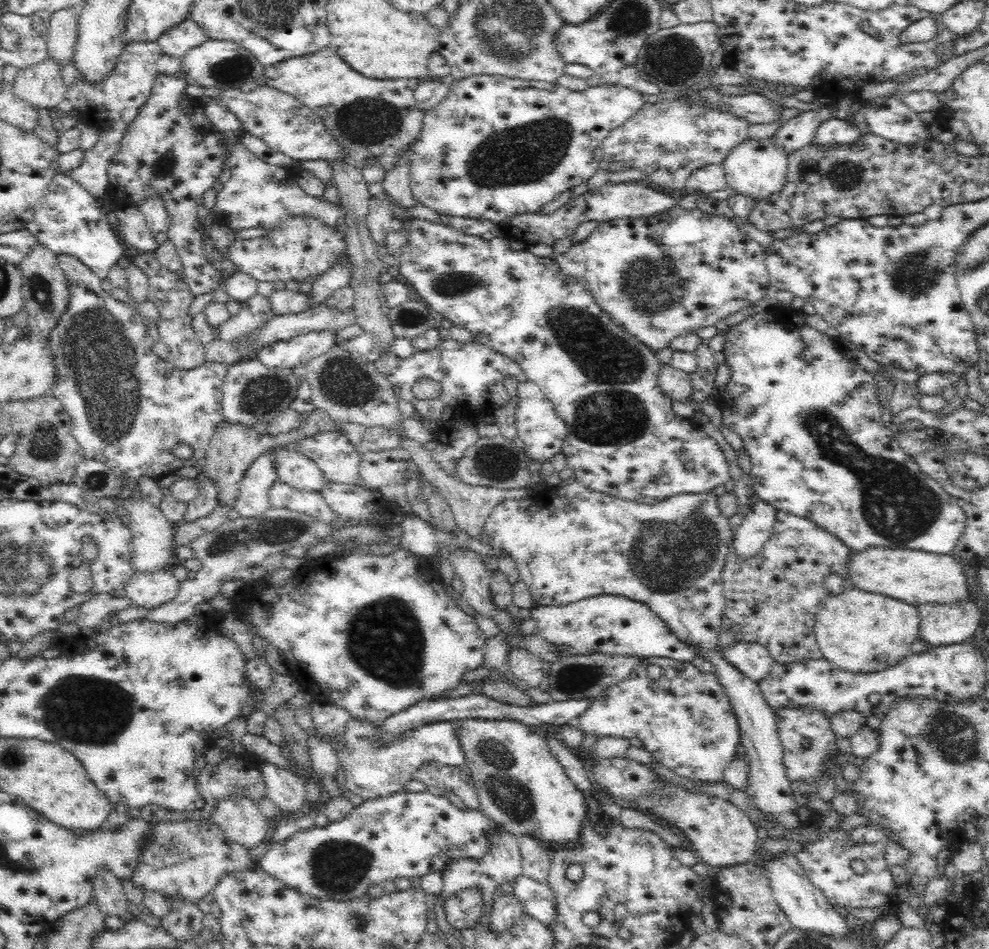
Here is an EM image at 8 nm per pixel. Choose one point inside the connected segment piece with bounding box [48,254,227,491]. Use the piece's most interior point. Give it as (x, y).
(126, 413)

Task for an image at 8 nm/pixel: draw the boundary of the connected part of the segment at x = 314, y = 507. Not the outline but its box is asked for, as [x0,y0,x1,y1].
[269,480,338,524]

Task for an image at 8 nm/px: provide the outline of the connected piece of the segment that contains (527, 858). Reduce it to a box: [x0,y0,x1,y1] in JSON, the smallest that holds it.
[517,835,551,884]

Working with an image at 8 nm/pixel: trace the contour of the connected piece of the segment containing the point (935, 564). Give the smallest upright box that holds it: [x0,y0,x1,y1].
[848,548,970,607]

